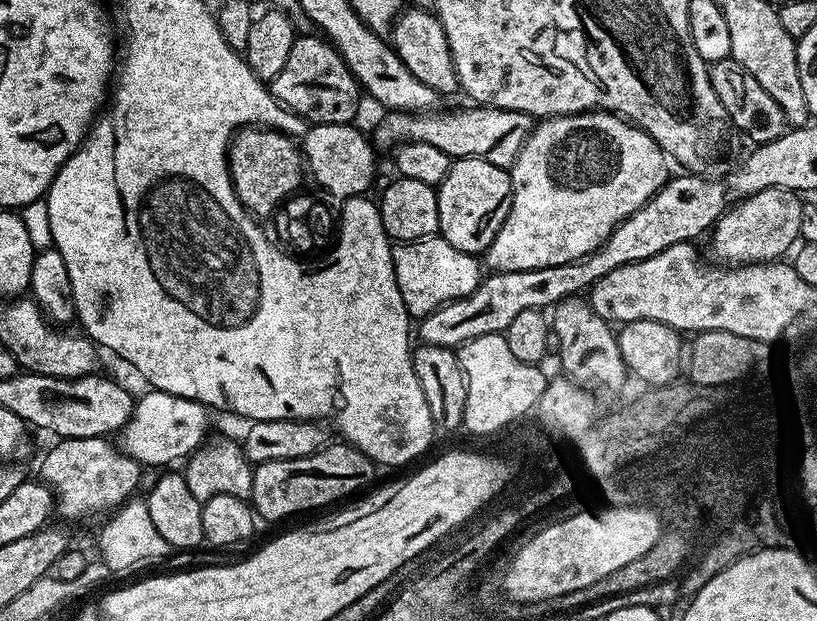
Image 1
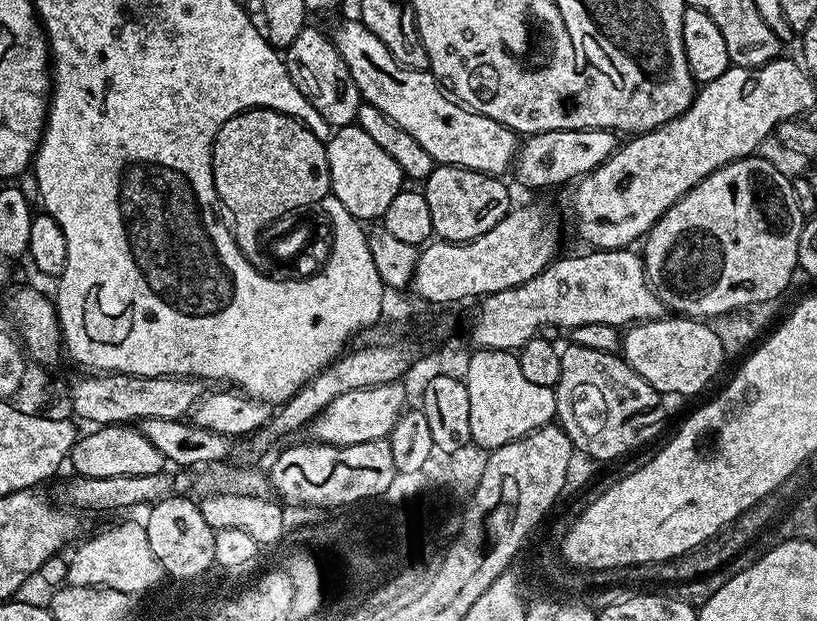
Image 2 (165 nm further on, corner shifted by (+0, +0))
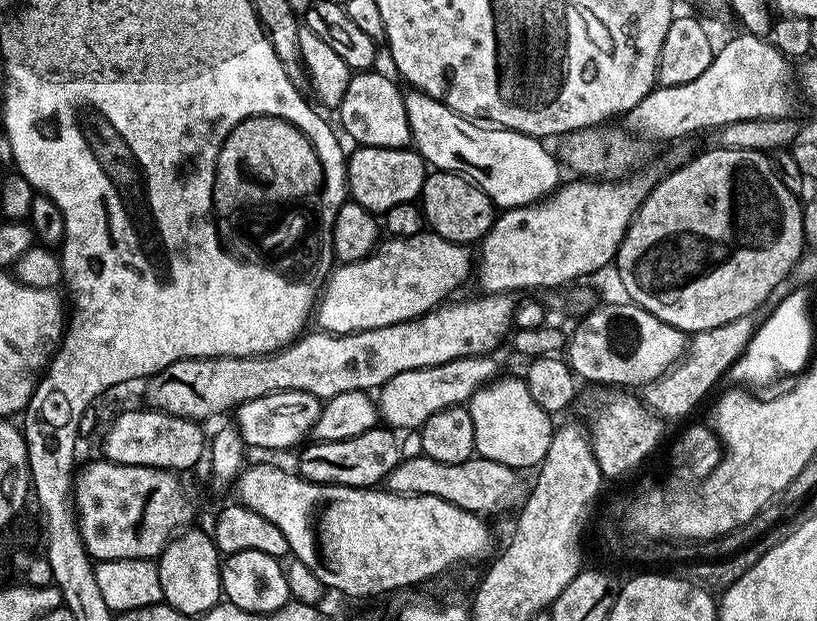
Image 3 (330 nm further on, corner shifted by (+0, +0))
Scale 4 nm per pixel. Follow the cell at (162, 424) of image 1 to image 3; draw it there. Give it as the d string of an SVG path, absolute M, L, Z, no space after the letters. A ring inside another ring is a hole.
M302 390L266 394L235 409L234 425L249 449L269 448L272 452L280 452L283 448L295 449L311 437L312 427L314 422L318 422L321 407L322 401L317 396L306 394Z

